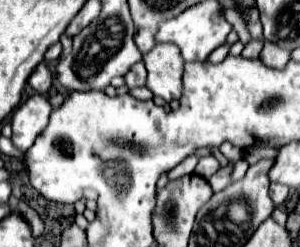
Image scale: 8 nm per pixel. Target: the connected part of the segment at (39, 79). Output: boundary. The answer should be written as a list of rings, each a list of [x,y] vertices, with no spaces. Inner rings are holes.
[[[39,64],[39,66],[33,70],[33,74],[29,76],[29,86],[31,86],[33,90],[39,90],[41,96],[47,96],[51,84],[53,84],[53,74],[49,72],[49,68],[47,68],[45,64]]]

